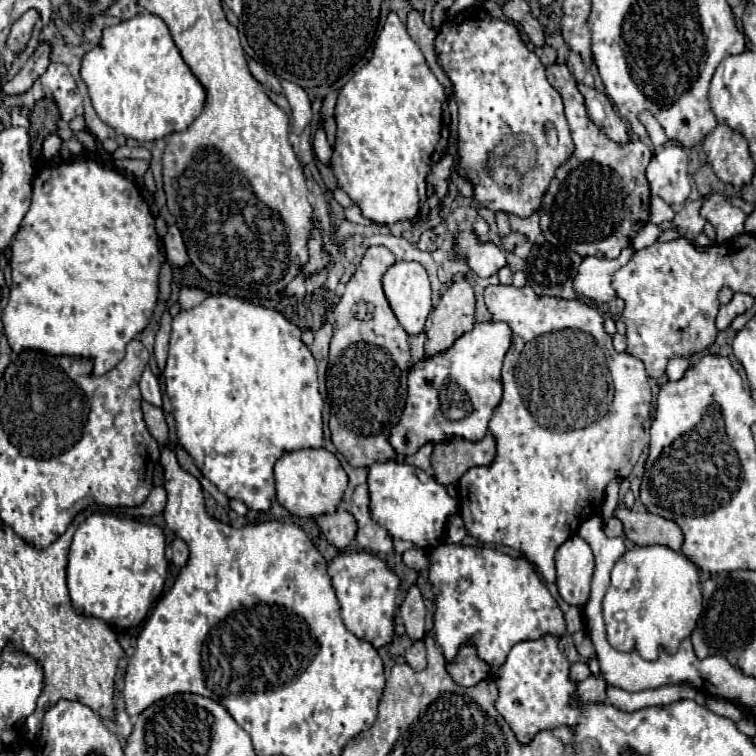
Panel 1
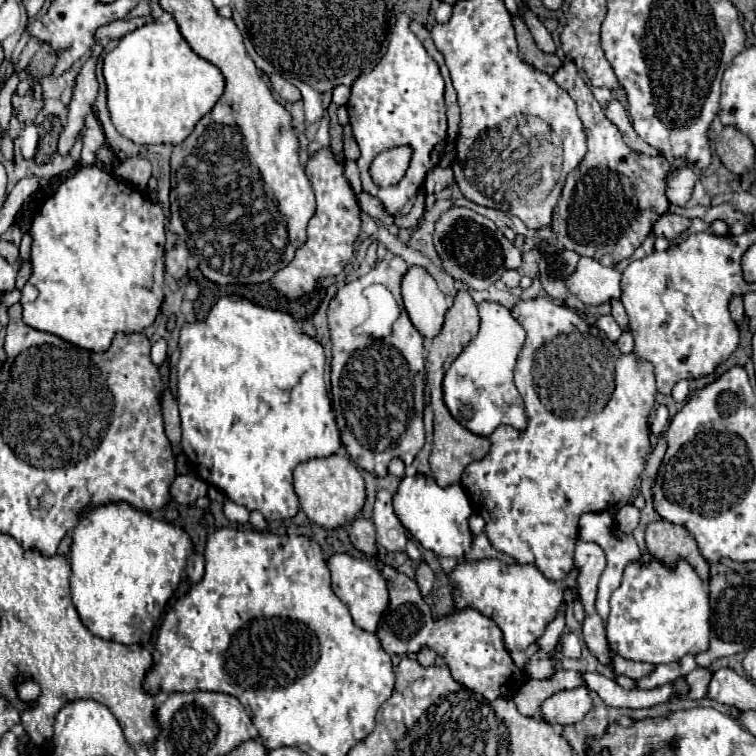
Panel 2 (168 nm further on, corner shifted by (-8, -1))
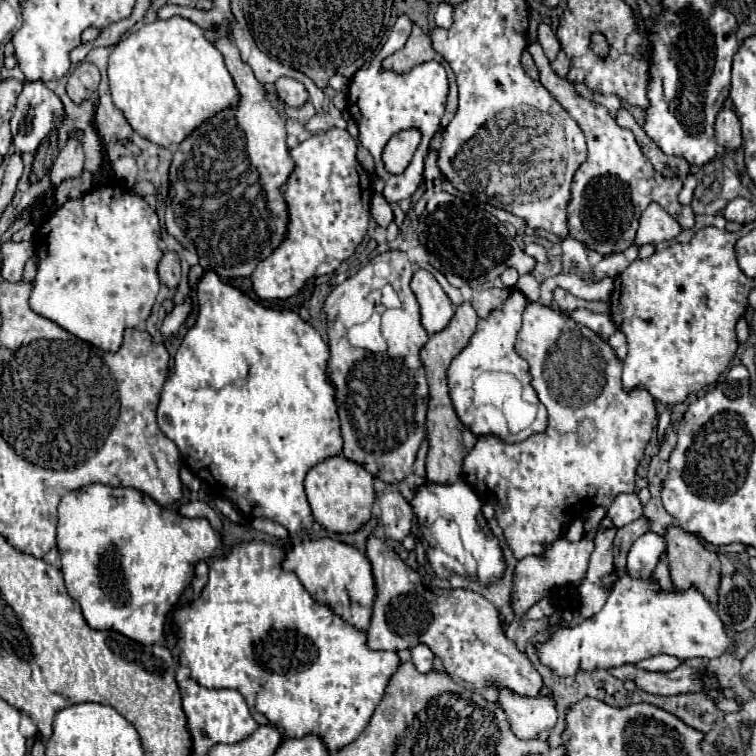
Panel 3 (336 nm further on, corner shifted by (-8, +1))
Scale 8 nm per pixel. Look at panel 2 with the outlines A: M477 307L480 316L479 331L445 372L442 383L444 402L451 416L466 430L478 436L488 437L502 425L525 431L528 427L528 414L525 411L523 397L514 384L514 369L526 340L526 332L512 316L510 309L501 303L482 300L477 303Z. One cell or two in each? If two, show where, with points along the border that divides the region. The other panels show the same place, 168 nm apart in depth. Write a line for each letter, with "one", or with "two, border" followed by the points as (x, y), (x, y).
A: one

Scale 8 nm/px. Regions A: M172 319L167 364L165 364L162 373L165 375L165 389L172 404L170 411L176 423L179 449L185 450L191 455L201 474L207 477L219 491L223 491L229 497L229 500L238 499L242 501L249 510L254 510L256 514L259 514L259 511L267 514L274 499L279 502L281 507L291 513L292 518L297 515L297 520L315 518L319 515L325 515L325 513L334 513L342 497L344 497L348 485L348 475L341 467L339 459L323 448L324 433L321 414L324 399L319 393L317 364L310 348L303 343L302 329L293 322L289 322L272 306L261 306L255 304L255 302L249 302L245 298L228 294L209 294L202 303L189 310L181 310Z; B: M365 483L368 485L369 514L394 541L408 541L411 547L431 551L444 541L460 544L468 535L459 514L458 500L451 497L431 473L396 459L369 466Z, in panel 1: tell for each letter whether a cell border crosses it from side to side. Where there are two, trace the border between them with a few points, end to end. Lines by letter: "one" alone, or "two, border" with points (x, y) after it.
A: two, border (322, 447), (304, 447), (289, 450), (274, 463), (273, 484), (275, 498)
B: two, border (458, 513), (453, 514), (445, 524), (445, 540)

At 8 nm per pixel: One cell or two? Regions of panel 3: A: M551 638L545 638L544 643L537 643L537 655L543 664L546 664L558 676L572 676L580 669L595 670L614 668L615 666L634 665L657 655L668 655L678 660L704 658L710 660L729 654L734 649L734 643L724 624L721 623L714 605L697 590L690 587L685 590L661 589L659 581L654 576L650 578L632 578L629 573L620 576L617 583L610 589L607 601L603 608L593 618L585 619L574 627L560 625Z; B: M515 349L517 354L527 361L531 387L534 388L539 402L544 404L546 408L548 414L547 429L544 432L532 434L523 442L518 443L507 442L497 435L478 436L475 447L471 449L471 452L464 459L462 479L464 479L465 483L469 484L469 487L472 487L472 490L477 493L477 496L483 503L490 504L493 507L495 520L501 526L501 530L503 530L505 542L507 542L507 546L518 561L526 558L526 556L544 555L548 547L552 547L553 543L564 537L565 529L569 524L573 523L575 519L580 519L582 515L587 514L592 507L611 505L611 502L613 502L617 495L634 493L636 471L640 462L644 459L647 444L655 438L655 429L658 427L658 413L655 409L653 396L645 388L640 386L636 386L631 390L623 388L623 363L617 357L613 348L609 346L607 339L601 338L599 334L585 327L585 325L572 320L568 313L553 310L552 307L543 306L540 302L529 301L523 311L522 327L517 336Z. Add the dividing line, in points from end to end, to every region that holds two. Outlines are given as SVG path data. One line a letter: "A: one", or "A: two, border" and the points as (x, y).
A: one
B: one

